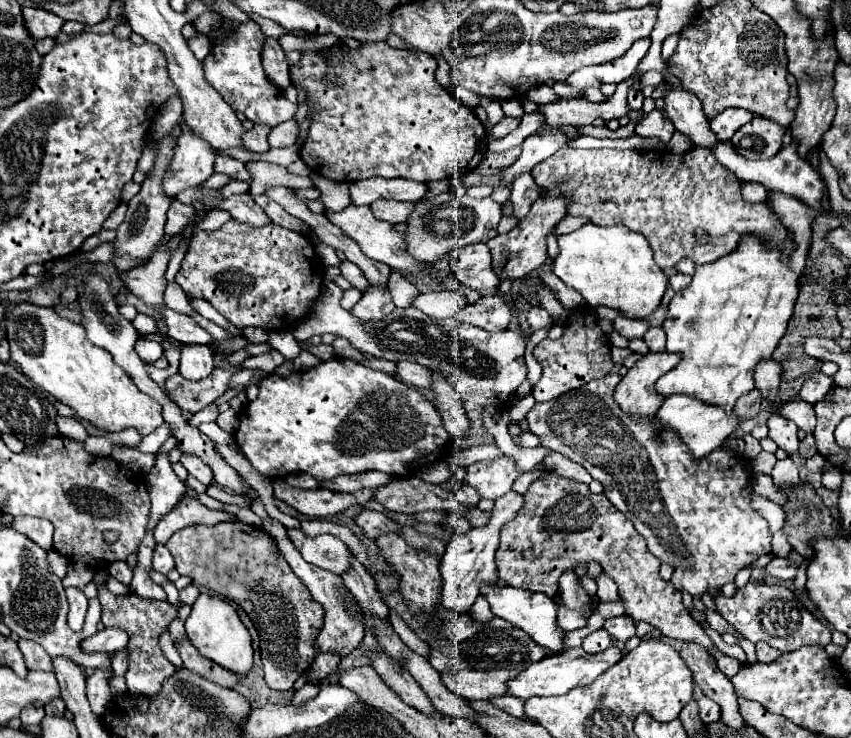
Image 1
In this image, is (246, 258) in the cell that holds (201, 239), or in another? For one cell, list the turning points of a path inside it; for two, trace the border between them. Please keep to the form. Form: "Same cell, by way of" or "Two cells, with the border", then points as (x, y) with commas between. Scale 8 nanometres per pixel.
Same cell, by way of (213, 266), (229, 260)

